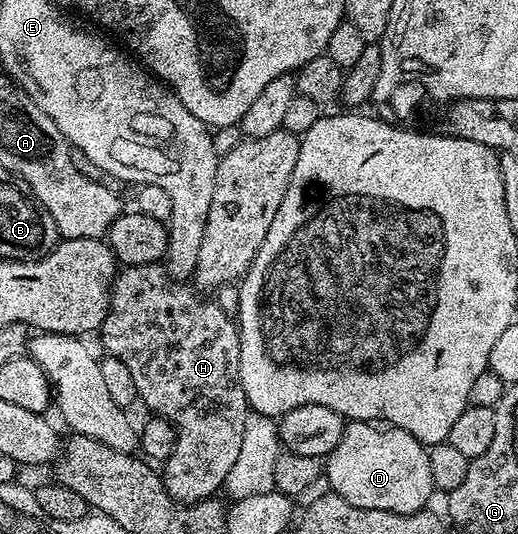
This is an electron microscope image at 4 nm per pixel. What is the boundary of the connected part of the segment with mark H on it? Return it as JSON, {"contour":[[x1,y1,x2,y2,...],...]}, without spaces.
{"contour":[[163,264,121,268,112,283,108,314,98,330,104,344,103,352,109,357,117,357,130,371,139,404,144,404,149,414,165,417,175,428,176,442,172,444,168,460,163,462,162,476,166,491,181,505,215,498,225,488,230,471,241,454,246,417,250,410,240,378,240,331,237,322,227,317,215,300,200,301,199,295,191,284,173,283]]}

